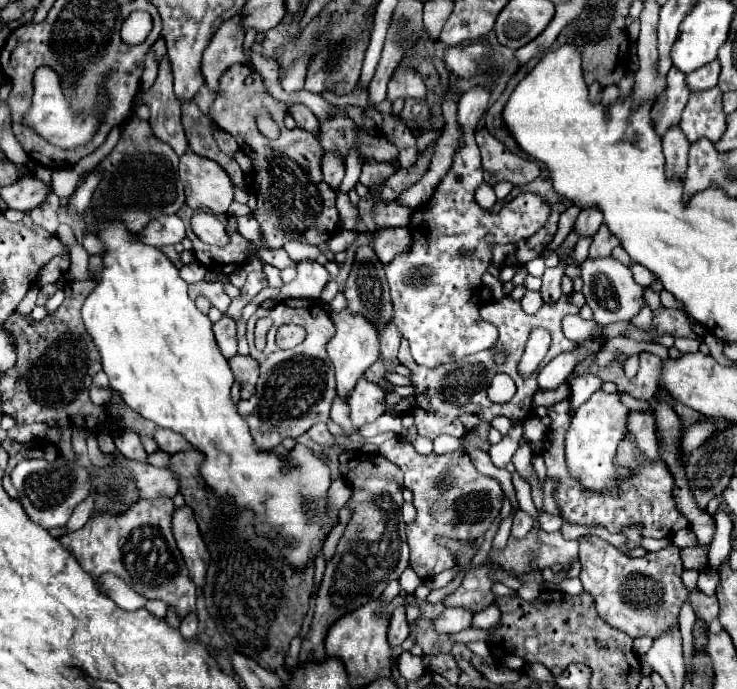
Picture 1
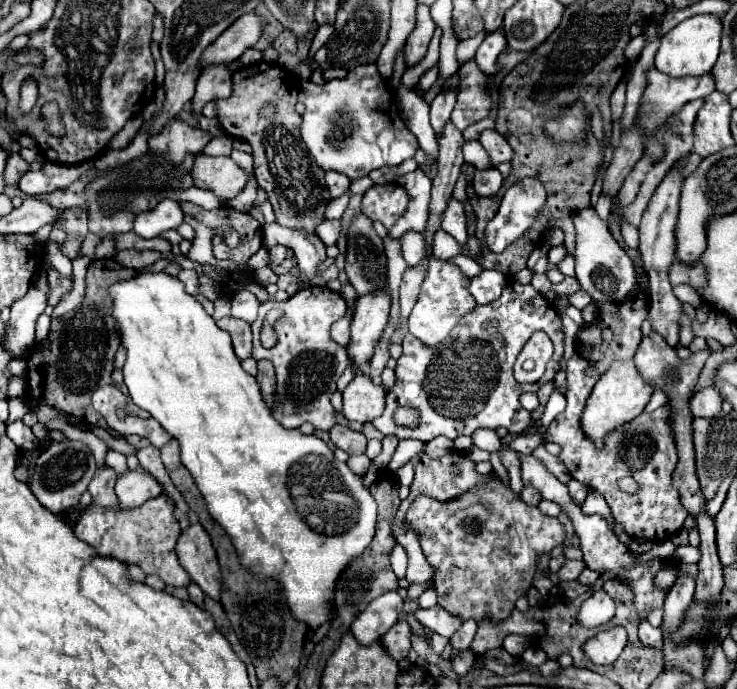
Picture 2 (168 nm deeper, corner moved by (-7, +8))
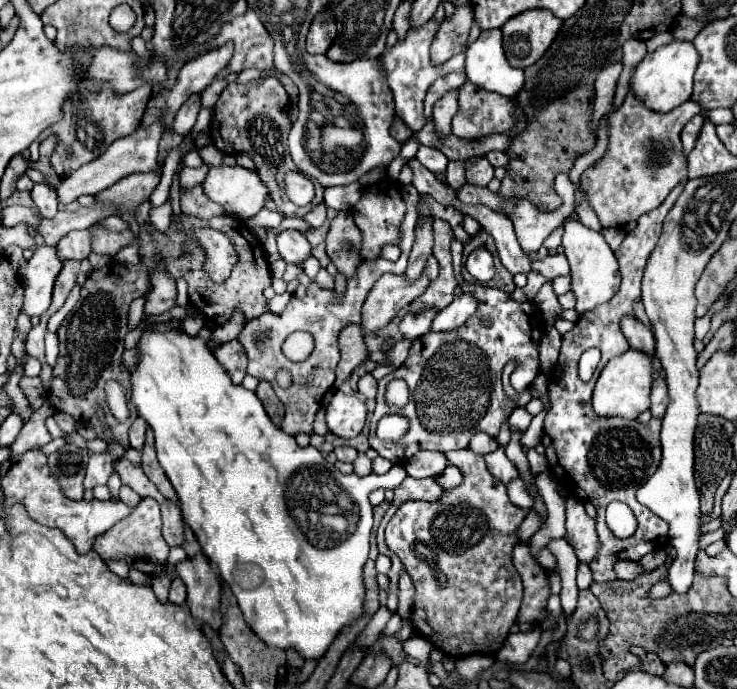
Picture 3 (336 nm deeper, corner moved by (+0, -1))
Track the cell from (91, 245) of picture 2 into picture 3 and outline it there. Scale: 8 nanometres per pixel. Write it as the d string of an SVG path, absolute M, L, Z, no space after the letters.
M69 259L69 261L63 261L63 267L57 275L57 281L55 281L55 289L53 289L53 303L49 309L53 309L53 313L57 309L61 309L61 305L65 303L67 295L71 293L75 281L77 281L77 275L79 275L79 267L81 267L81 261L75 261L75 259Z

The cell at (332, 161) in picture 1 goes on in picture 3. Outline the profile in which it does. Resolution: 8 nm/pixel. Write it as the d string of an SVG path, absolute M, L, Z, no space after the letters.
M319 203L317 207L313 207L313 209L305 215L305 221L307 221L311 227L323 225L325 219L327 219L327 205L325 205L325 203Z

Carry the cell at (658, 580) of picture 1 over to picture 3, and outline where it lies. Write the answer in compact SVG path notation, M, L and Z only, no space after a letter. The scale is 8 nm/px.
M575 495L567 497L567 523L565 523L565 527L567 527L565 539L575 549L575 555L579 557L581 563L589 565L597 557L597 553L601 551L601 541L599 541L599 535L595 531L595 519L591 519L585 513L581 499L577 499Z

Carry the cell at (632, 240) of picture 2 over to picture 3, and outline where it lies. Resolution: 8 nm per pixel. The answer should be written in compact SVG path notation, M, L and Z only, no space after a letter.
M605 229L605 231L601 231L603 233L603 237L605 237L605 241L609 243L609 247L613 249L613 251L617 251L619 249L619 245L623 243L623 239L625 239L625 229Z

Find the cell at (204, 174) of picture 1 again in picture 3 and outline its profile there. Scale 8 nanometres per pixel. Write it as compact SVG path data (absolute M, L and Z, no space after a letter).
M239 165L209 167L201 187L211 201L219 203L227 215L235 215L237 219L259 213L269 195L259 175Z

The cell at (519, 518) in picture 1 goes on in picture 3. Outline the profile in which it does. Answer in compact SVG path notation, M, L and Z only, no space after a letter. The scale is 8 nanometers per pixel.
M513 479L509 485L507 485L507 493L509 493L509 499L513 505L517 505L519 509L525 509L529 511L533 507L533 497L529 495L525 483L521 479Z

